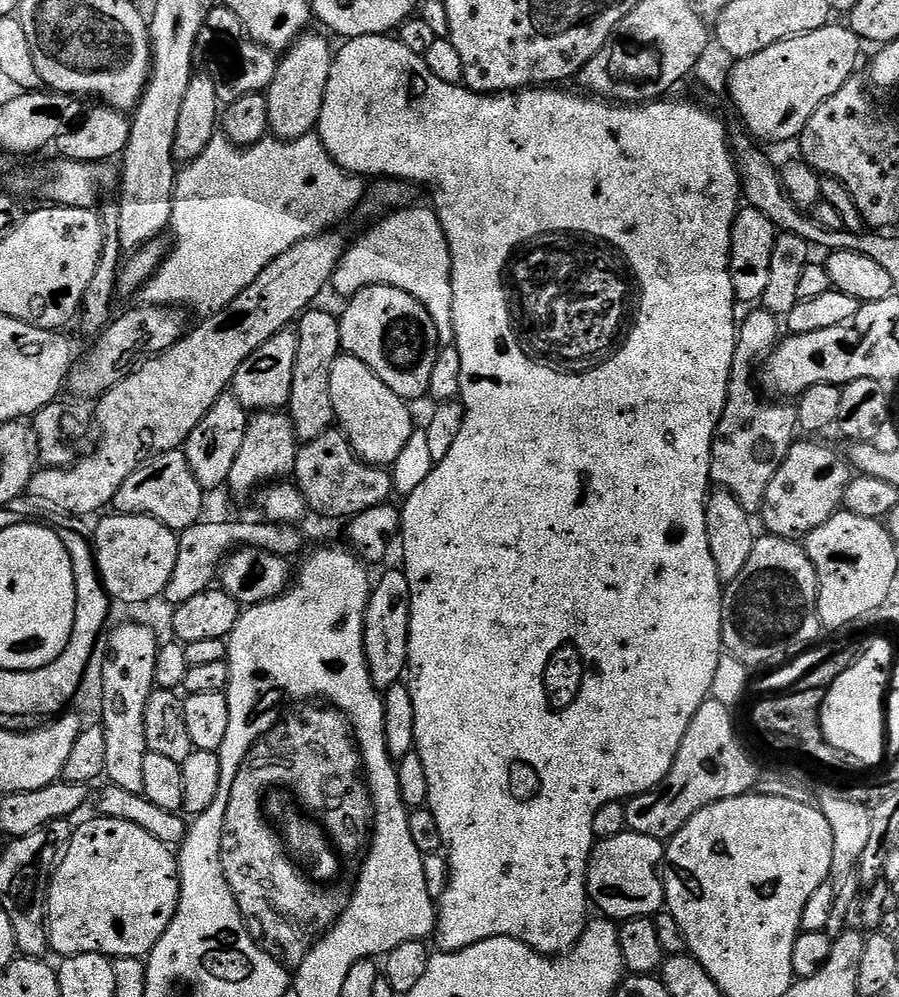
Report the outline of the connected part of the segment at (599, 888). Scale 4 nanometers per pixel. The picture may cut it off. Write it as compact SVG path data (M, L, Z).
M625 830L614 838L599 841L588 860L588 899L601 908L603 915L613 922L655 917L665 907L664 862L665 841L646 834Z

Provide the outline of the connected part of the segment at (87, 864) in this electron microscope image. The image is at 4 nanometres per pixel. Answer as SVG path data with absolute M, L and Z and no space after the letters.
M95 819L75 825L66 854L52 873L48 884L48 947L60 958L80 952L101 952L109 958L147 957L162 934L166 934L180 901L177 853L130 822Z

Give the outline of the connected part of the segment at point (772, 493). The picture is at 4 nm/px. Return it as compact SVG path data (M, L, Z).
M795 441L767 486L760 507L763 529L769 535L787 540L805 539L841 507L853 475L851 463L832 447L820 442Z

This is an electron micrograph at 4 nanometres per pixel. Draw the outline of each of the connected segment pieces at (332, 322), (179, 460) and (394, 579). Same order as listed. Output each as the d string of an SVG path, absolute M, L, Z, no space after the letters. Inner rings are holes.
M319 308L308 309L296 326L298 336L298 358L294 362L292 393L286 405L296 431L296 439L307 442L333 431L336 424L334 398L330 398L330 370L342 354L340 347L340 321L335 313Z
M173 450L161 456L153 456L134 470L126 482L122 483L111 507L122 516L149 516L179 534L190 526L201 523L204 497L206 491L194 476L186 452Z
M399 567L375 577L364 615L364 653L372 685L378 690L401 683L408 666L408 631L412 617L410 582Z

